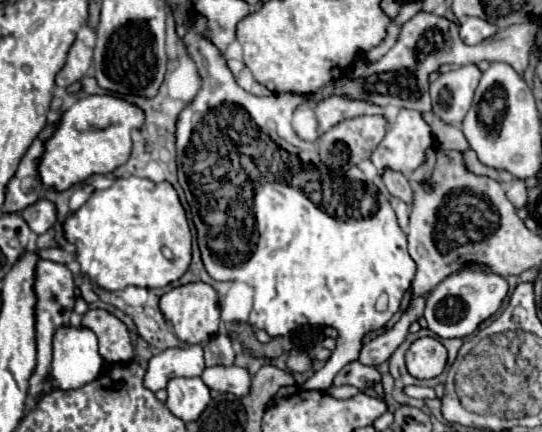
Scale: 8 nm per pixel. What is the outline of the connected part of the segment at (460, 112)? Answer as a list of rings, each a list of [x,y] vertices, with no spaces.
[[[466,64],[440,74],[438,80],[430,84],[434,112],[448,124],[460,122],[470,110],[480,76],[482,72],[476,64]]]

